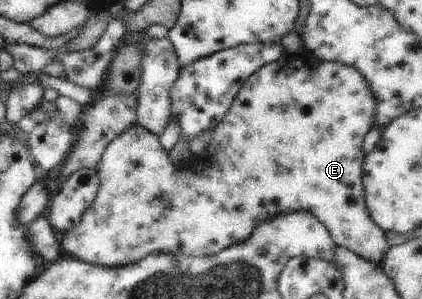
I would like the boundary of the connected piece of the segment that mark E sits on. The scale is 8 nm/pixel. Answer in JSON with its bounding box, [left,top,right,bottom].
[59,56,390,267]

